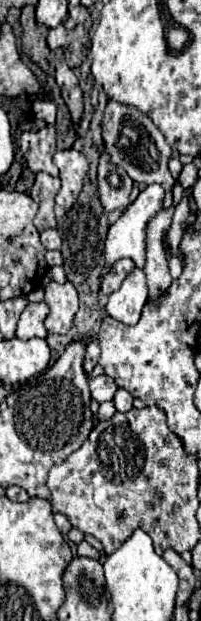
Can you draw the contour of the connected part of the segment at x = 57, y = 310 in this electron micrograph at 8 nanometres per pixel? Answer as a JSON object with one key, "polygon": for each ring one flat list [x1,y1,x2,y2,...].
{"polygon":[[49,282,45,286,41,286,45,292,45,304,49,306,49,314,45,318,45,328,53,334,67,334,71,324,73,324,73,316,79,308,79,298,77,298,77,290,71,282,65,284,57,284,57,282]]}

